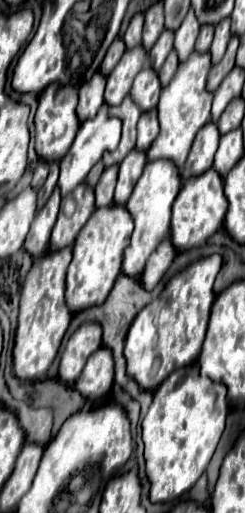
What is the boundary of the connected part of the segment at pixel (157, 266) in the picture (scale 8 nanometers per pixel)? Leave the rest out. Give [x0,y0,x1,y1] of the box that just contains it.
[142,239,176,291]

